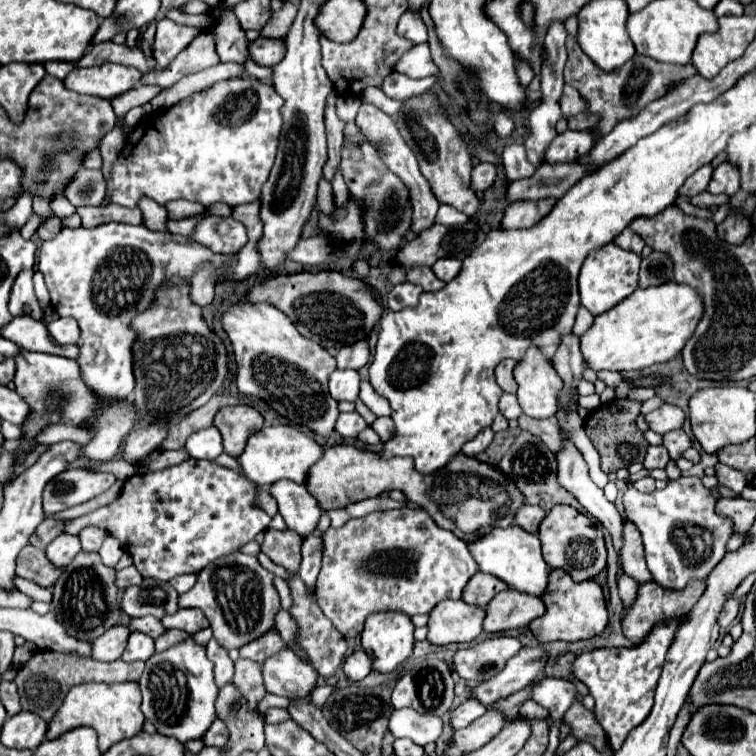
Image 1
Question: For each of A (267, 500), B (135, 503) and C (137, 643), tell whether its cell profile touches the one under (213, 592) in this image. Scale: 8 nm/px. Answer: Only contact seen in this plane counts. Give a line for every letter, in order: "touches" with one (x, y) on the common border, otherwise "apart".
A: apart
B: touches (217, 558)
C: apart

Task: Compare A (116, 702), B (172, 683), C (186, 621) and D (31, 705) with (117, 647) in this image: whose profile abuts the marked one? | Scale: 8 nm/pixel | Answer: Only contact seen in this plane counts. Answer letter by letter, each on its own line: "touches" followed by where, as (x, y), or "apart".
A: apart
B: apart
C: apart
D: touches (106, 661)

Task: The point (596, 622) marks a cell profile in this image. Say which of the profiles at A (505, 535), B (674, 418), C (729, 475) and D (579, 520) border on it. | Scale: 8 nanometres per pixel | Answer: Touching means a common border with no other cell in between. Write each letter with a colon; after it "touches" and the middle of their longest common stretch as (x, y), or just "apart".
A: touches (547, 582)
B: apart
C: apart
D: touches (571, 576)

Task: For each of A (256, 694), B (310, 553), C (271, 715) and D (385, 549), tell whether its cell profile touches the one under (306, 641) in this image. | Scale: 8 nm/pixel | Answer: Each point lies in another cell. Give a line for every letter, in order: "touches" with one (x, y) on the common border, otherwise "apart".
A: apart
B: touches (305, 585)
C: apart
D: touches (328, 618)

